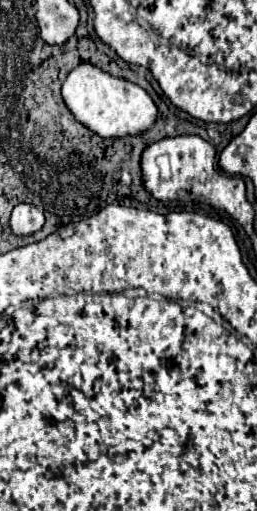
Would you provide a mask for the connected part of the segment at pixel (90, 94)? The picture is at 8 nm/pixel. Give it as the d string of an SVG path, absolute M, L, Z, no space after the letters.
M79 63L75 69L71 69L63 81L61 95L73 117L99 137L139 135L157 119L157 107L145 89L123 77L109 75L93 63Z

